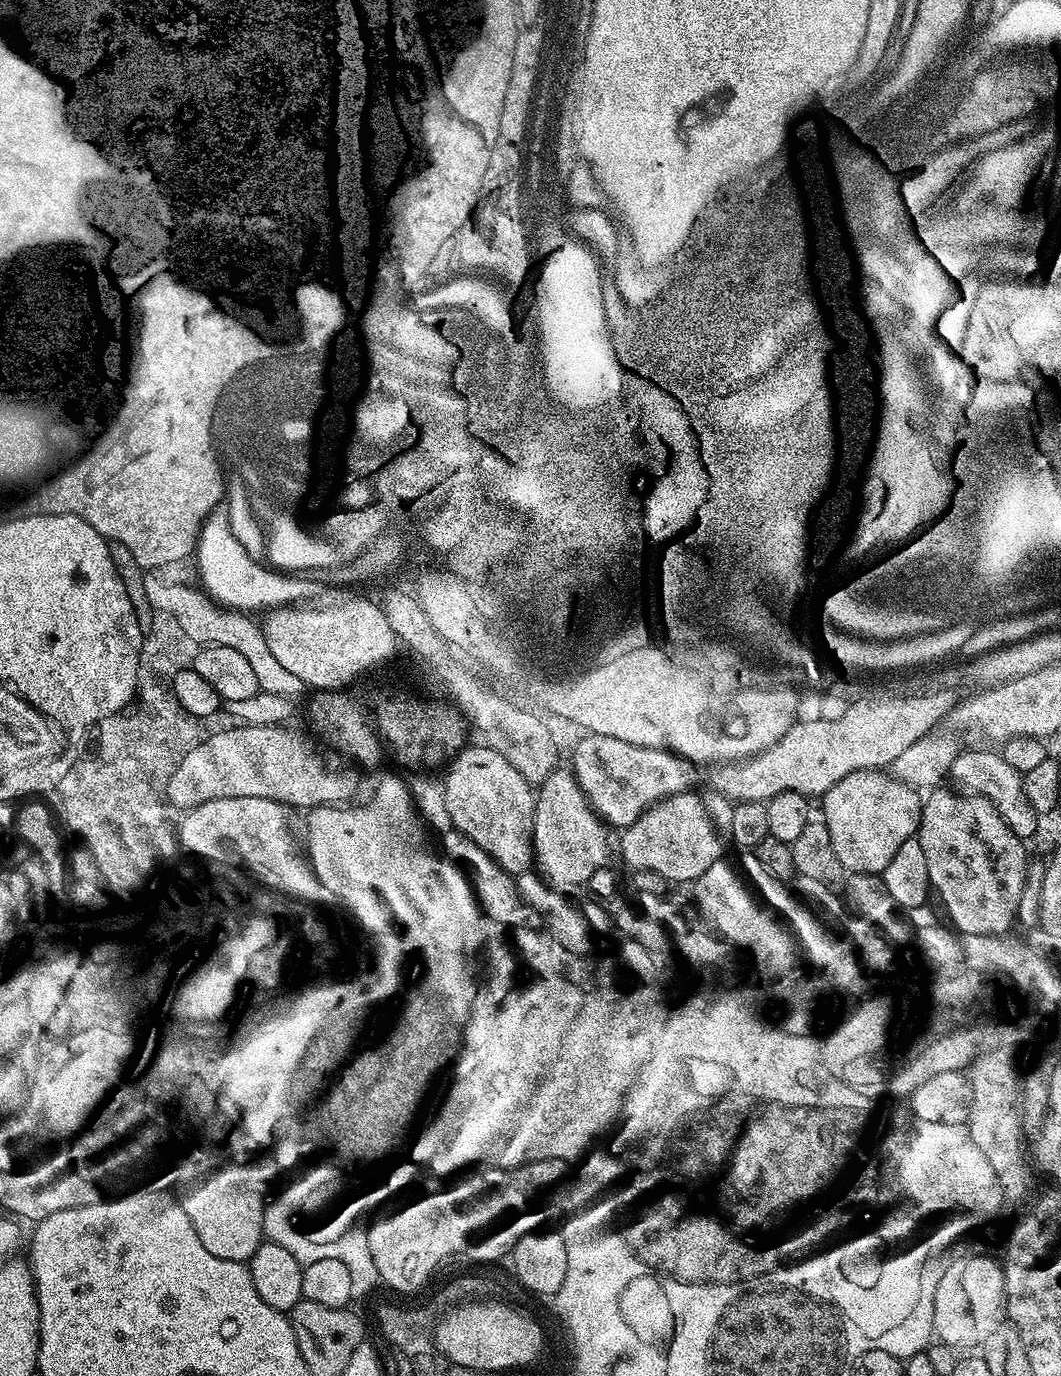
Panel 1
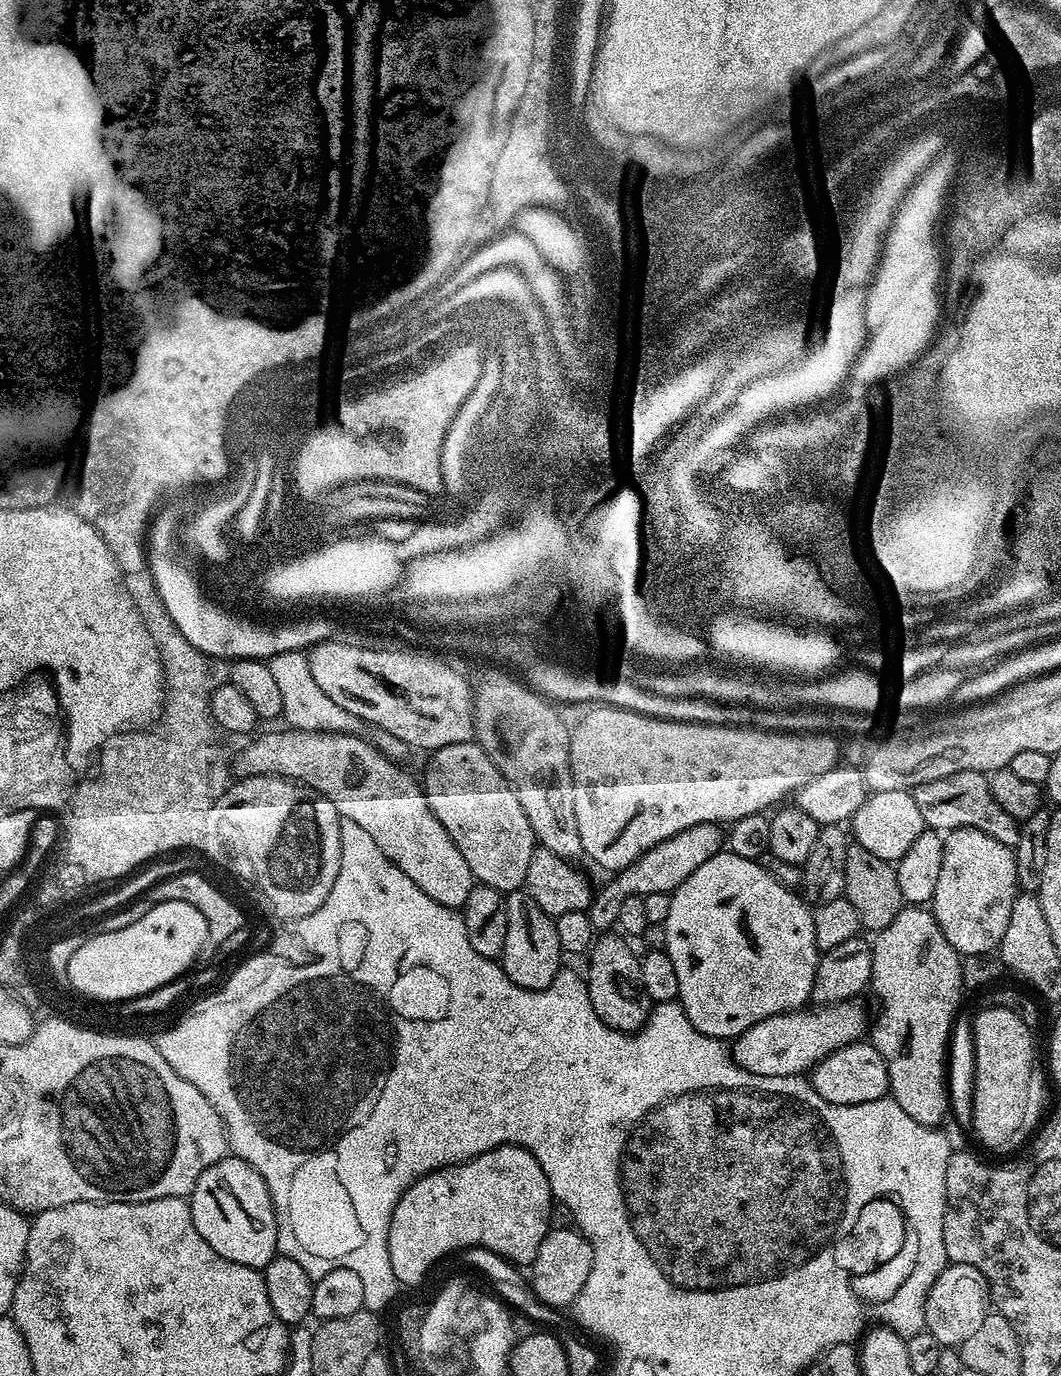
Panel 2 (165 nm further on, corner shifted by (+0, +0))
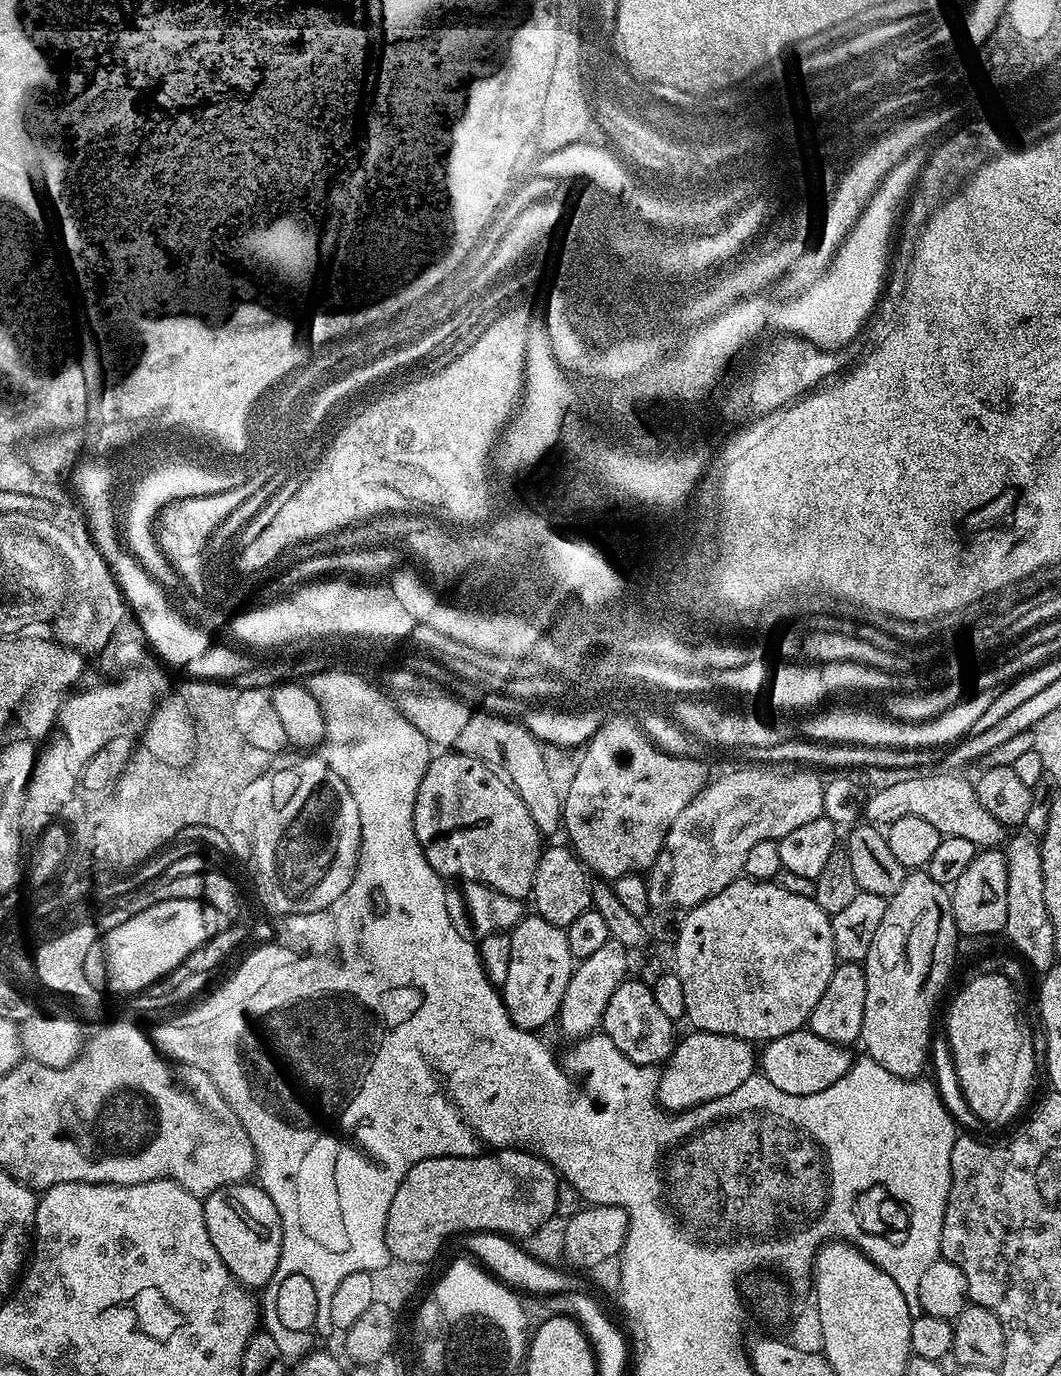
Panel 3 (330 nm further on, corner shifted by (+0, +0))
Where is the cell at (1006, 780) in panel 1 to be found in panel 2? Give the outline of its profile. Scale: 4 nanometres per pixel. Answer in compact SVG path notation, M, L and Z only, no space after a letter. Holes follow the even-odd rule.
M985 773L950 774L946 778L938 778L934 782L926 782L918 786L914 790L914 795L918 802L918 810L922 810L922 818L929 829L941 834L953 832L956 828L982 830L982 834L990 834L990 838L998 838L998 842L1015 849L1021 821L1010 818L1010 814L1006 814L1006 810L998 806Z

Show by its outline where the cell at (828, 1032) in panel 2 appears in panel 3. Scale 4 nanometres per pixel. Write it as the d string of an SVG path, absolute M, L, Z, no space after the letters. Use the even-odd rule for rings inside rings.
M689 1031L689 1036L679 1041L672 1049L660 1072L661 1108L672 1114L679 1114L723 1096L730 1096L746 1078L750 1078L758 1068L758 1052L749 1041L726 1034Z

